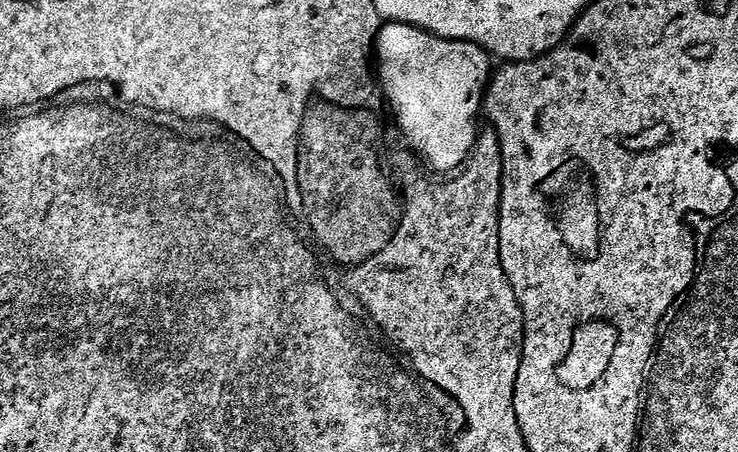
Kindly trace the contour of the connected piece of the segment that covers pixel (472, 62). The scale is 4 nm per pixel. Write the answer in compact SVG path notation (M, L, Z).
M391 22L381 27L374 52L378 57L378 79L387 103L393 109L400 108L394 116L400 119L398 128L403 139L433 173L452 174L463 168L476 146L476 119L481 119L484 98L494 75L493 57L476 44L447 40L409 24Z

